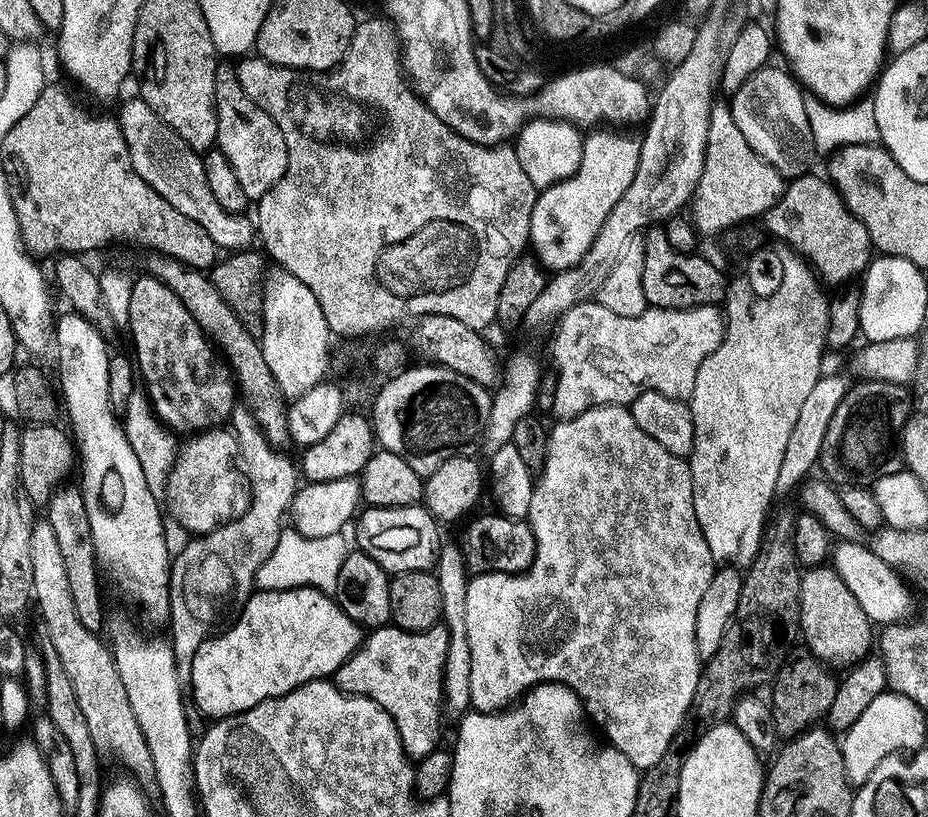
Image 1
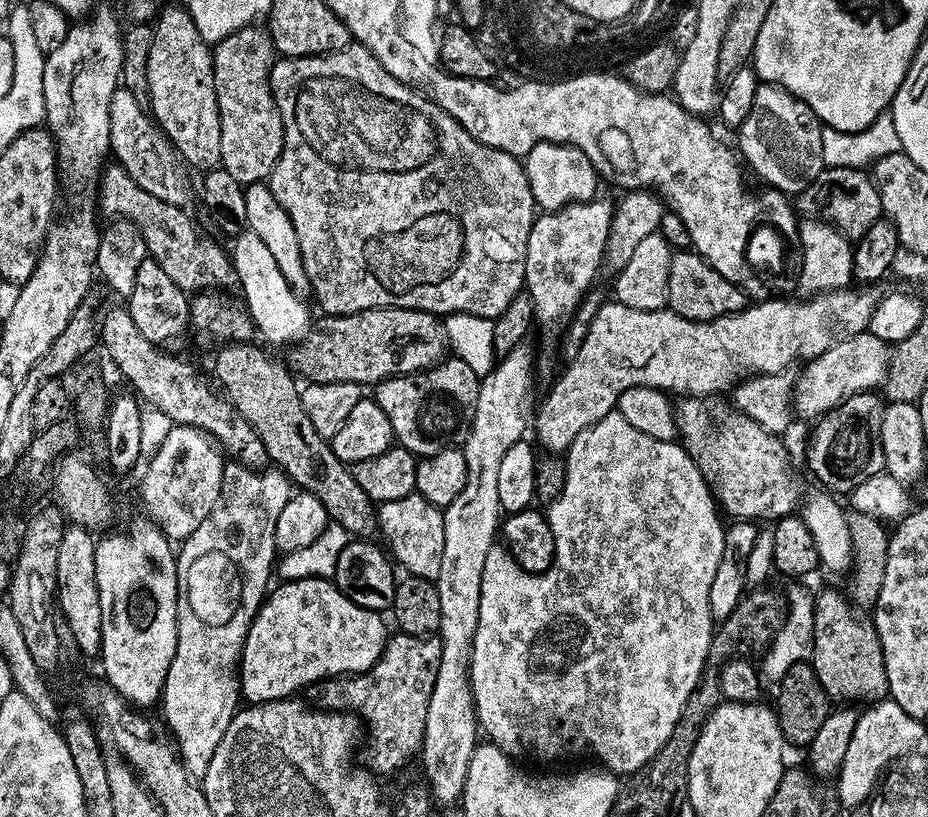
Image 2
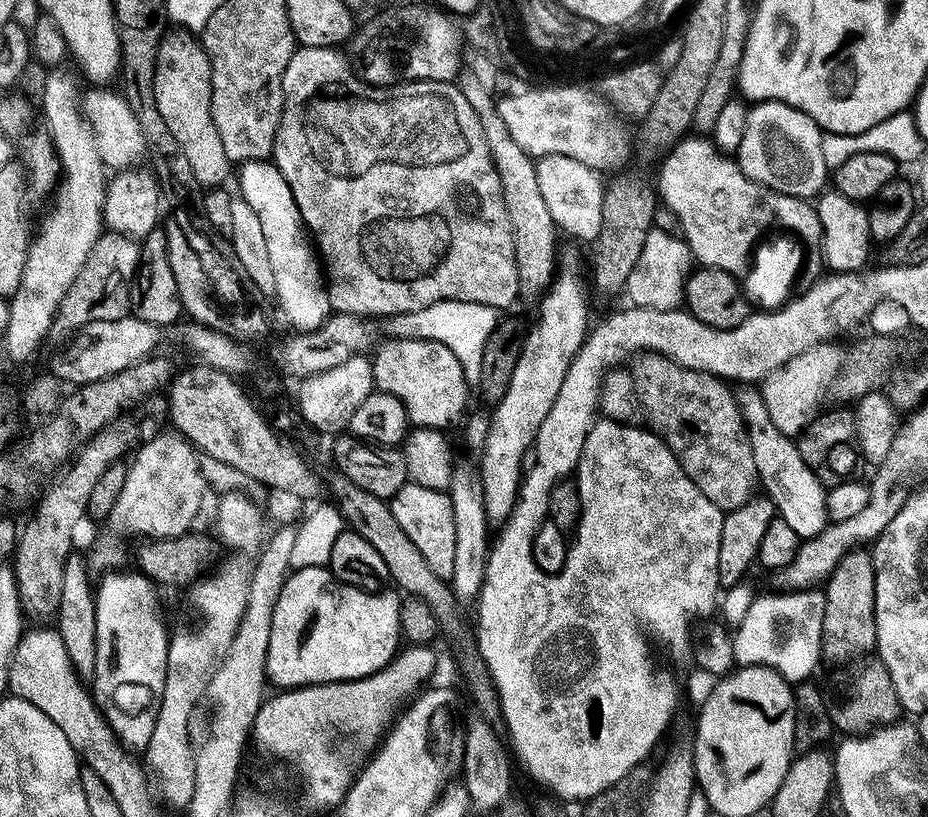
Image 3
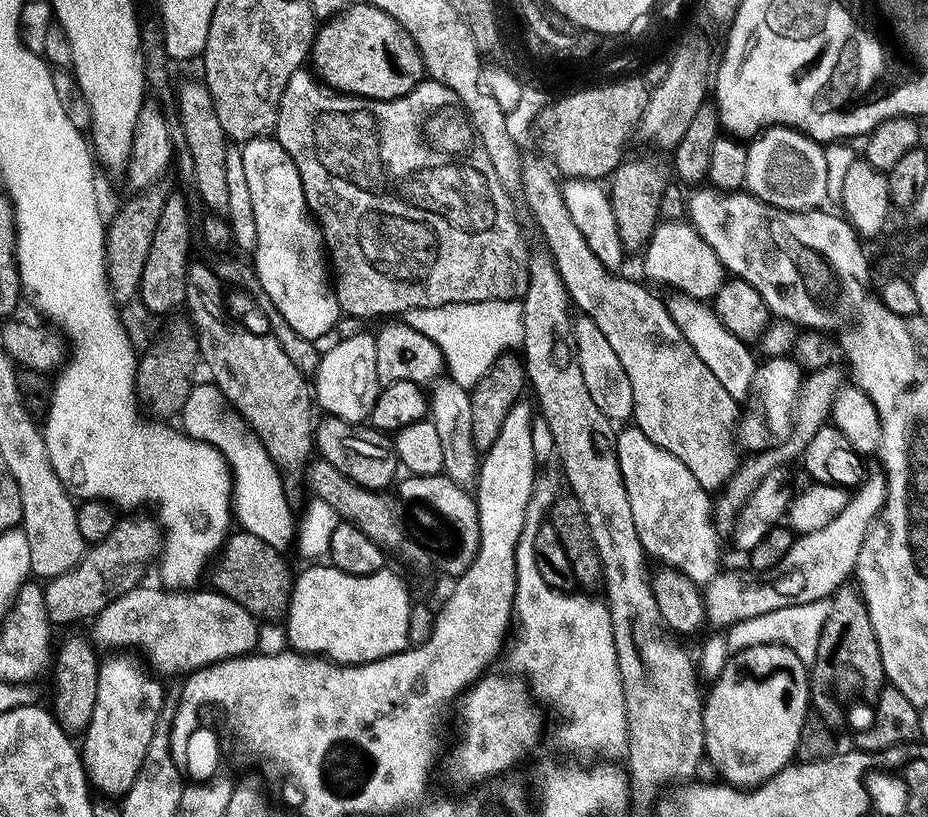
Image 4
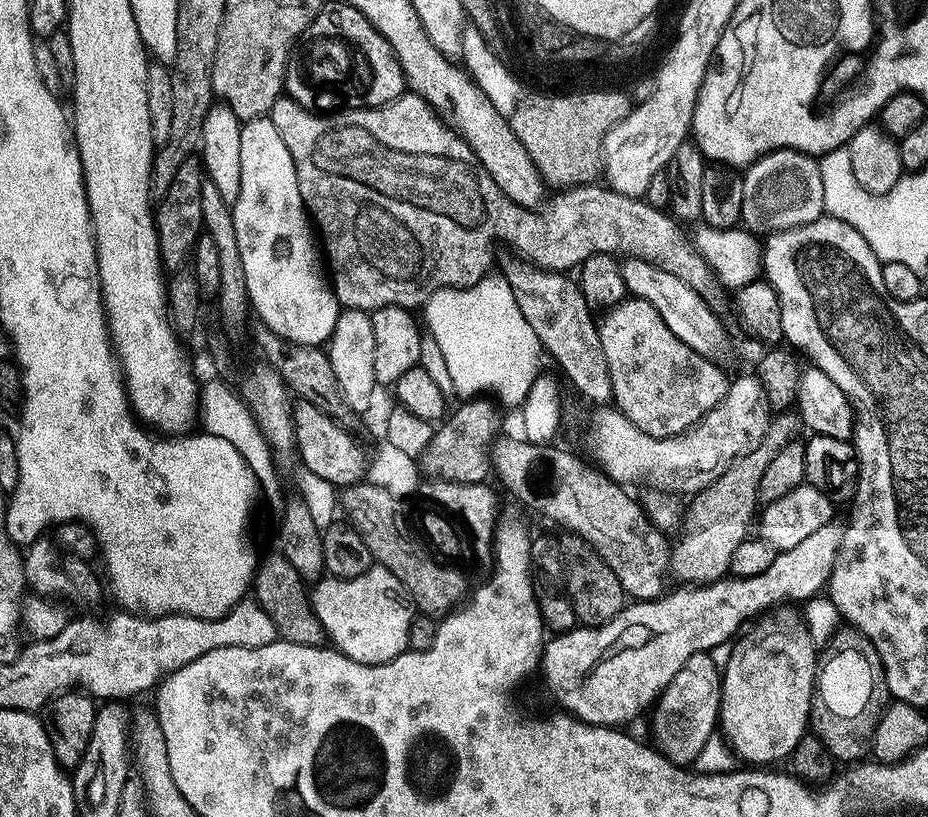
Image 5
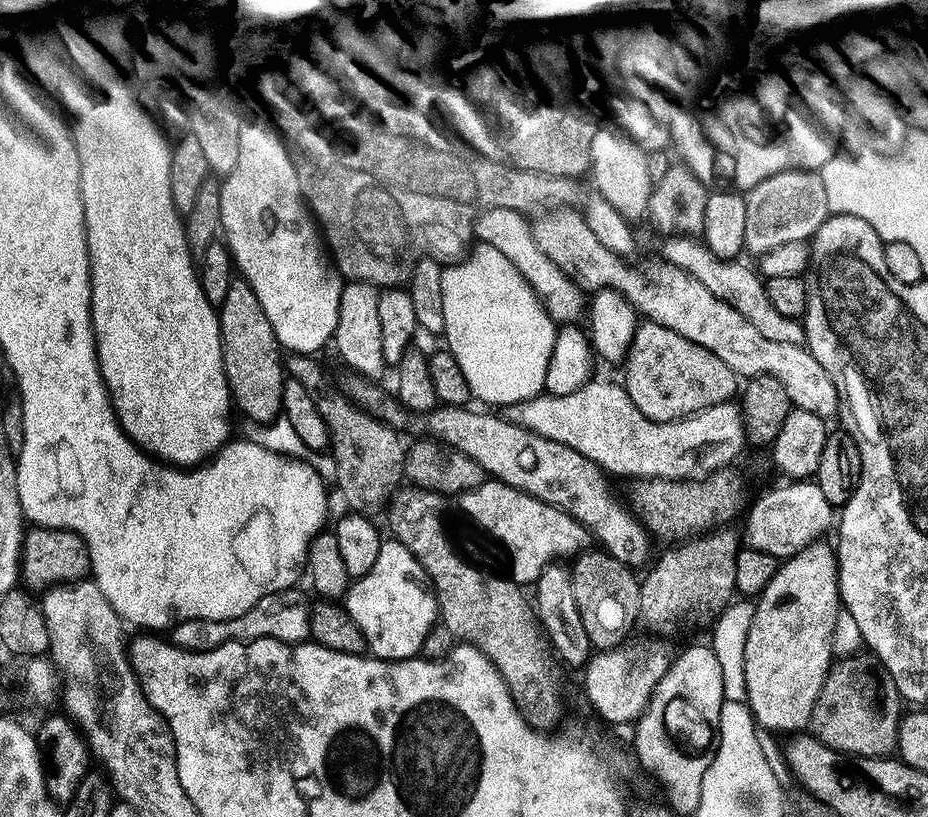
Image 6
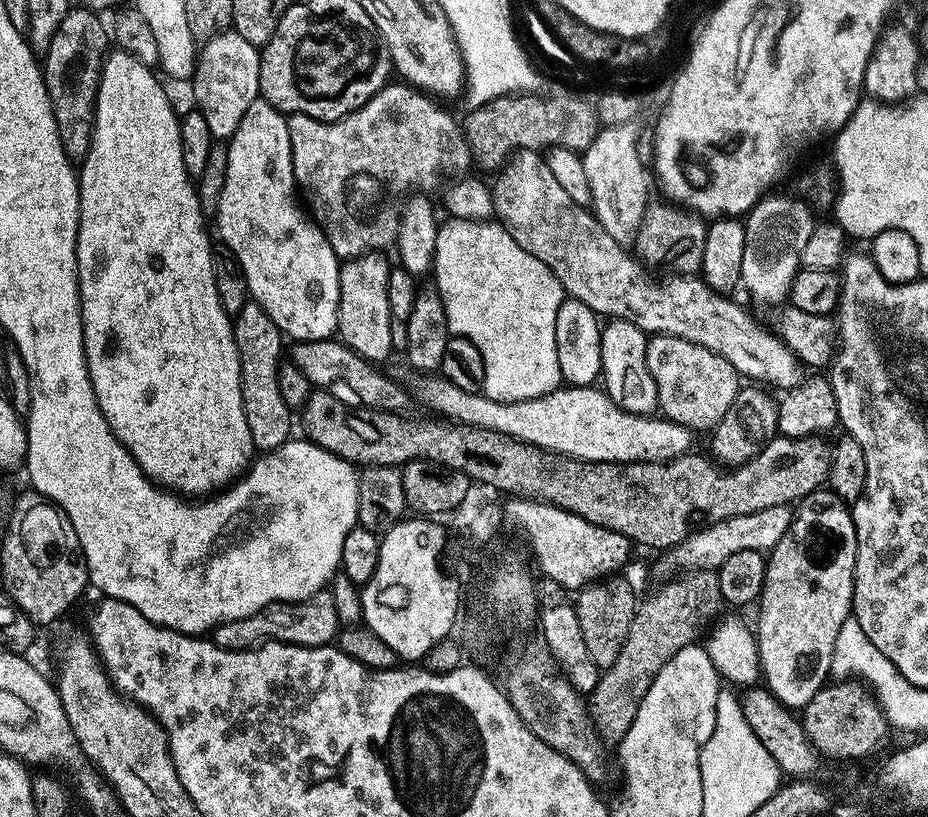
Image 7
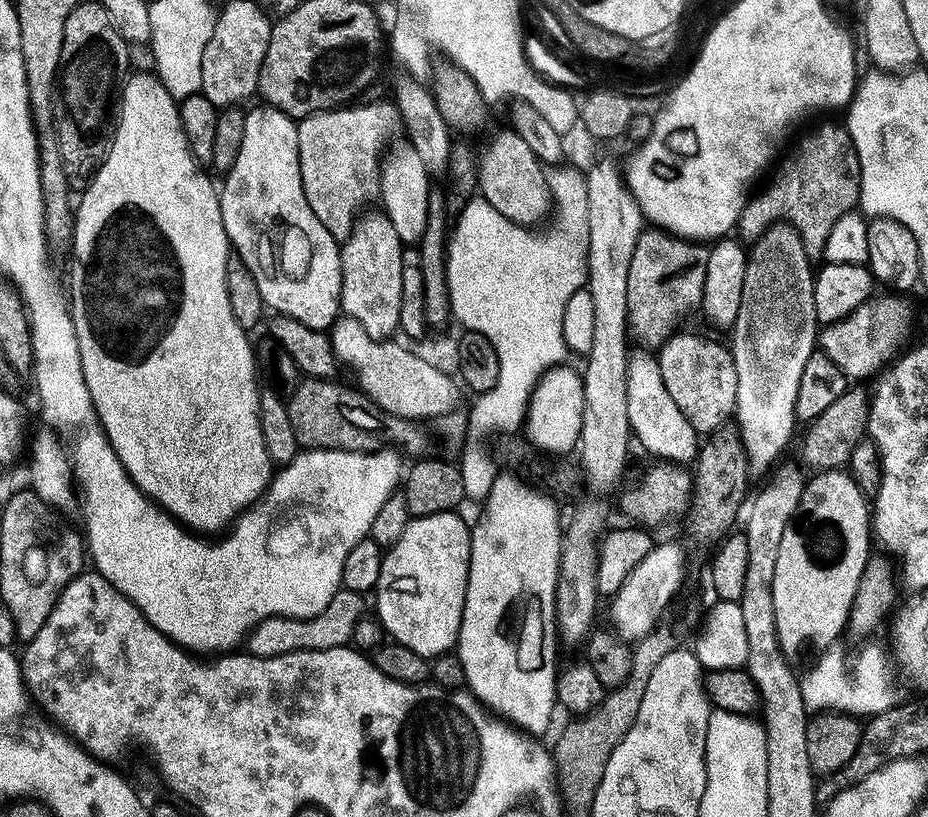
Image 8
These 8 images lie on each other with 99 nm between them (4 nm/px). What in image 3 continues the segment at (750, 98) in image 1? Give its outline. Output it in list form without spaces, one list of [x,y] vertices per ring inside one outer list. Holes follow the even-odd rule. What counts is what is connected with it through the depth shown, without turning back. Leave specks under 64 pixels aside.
[[[762,100],[749,107],[748,117],[746,118],[746,135],[742,138],[738,163],[740,169],[755,184],[761,184],[775,192],[808,200],[809,198],[819,197],[825,191],[830,180],[830,169],[826,164],[826,159],[822,156],[822,144],[822,129],[802,110],[777,100]]]

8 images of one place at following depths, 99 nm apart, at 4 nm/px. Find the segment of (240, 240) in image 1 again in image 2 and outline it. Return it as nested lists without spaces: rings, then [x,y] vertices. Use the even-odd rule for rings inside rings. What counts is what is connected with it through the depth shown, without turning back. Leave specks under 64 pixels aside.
[[[117,86],[110,98],[110,142],[115,163],[121,164],[126,174],[130,174],[130,178],[134,178],[134,182],[146,190],[146,194],[154,194],[154,198],[162,198],[162,202],[179,208],[187,205],[188,188],[180,173],[182,164],[176,149],[160,131],[160,125],[152,119],[145,105],[140,104],[138,98],[134,98],[134,94],[122,86]]]

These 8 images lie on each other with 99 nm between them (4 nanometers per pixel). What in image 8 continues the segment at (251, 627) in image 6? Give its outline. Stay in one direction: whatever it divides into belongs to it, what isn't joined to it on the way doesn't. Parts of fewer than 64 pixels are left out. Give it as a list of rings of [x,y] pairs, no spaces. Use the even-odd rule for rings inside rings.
[[[342,588],[336,592],[330,605],[326,606],[326,610],[310,619],[271,616],[250,631],[244,644],[245,649],[249,655],[262,658],[278,654],[345,647],[352,639],[355,624],[365,615],[364,600],[365,597],[361,593]]]

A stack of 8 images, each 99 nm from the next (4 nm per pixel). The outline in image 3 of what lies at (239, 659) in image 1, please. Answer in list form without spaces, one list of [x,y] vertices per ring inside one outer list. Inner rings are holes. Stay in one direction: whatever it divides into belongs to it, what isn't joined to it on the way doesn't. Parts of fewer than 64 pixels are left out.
[[[327,567],[322,568],[297,568],[288,576],[285,584],[282,586],[282,592],[278,597],[277,605],[274,607],[274,616],[270,629],[270,640],[267,662],[267,679],[272,680],[280,690],[290,688],[302,688],[305,684],[333,684],[339,680],[357,680],[363,676],[374,674],[382,670],[391,662],[402,644],[400,635],[400,602],[401,597],[395,591],[381,590],[378,592],[364,592],[360,588],[355,588],[349,584],[344,584],[332,575]]]

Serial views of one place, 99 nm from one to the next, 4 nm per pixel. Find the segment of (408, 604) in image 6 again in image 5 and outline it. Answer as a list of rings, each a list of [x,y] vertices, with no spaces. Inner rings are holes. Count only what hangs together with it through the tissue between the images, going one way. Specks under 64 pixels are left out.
[[[373,566],[363,576],[336,580],[324,596],[323,627],[331,643],[359,664],[385,664],[409,647],[408,631],[412,628],[413,609],[388,596],[384,578],[384,568]]]

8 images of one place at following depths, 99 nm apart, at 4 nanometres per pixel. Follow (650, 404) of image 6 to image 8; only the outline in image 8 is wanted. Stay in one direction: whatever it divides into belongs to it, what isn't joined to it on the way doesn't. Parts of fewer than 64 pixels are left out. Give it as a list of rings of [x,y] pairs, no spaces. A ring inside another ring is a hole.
[[[677,331],[668,337],[665,344],[658,349],[662,382],[666,382],[666,390],[678,410],[686,414],[686,422],[694,426],[698,434],[709,434],[733,419],[736,411],[736,395],[738,394],[738,370],[734,366],[734,358],[727,347],[724,348],[716,340],[707,340],[704,336],[695,336],[692,332]]]

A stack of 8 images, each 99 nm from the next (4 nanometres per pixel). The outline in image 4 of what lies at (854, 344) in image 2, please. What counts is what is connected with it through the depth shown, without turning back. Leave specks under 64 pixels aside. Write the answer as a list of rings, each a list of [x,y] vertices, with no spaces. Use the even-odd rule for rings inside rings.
[[[787,355],[763,359],[756,365],[752,391],[746,401],[748,409],[741,411],[734,433],[739,447],[745,453],[765,452],[782,443],[791,431],[791,415],[794,407],[792,397],[800,390],[802,370],[796,361]]]

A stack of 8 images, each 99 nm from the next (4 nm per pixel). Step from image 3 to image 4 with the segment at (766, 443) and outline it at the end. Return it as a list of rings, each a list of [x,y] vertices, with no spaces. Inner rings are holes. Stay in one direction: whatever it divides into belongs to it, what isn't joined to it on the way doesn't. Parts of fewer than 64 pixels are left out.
[[[683,294],[669,296],[672,297],[666,300],[666,316],[671,323],[672,320],[676,323],[675,331],[682,337],[683,343],[689,344],[694,350],[694,354],[698,354],[698,358],[702,358],[702,362],[708,367],[710,374],[714,374],[714,378],[718,378],[718,382],[722,382],[726,394],[730,394],[732,399],[737,402],[747,401],[752,391],[758,363],[757,357],[752,357],[752,352],[748,349],[751,347],[734,334],[730,334],[730,330],[726,330],[722,326],[715,311],[705,301]]]

